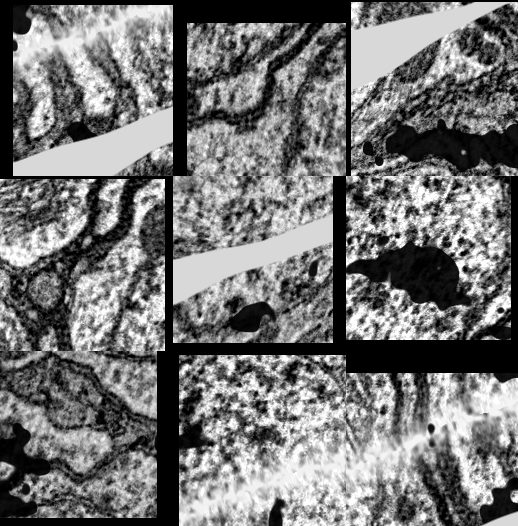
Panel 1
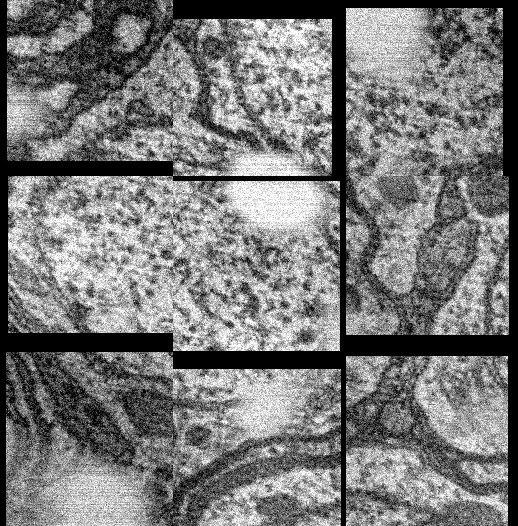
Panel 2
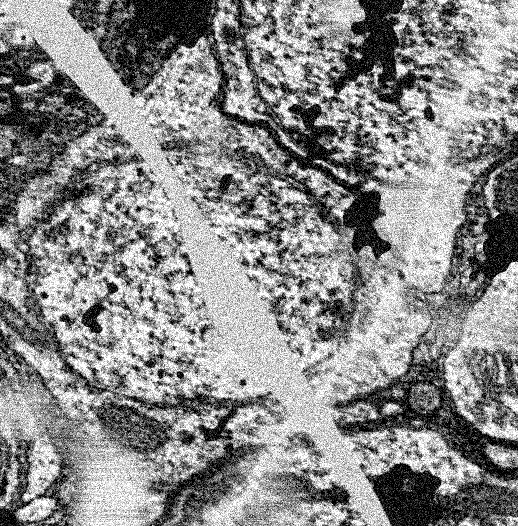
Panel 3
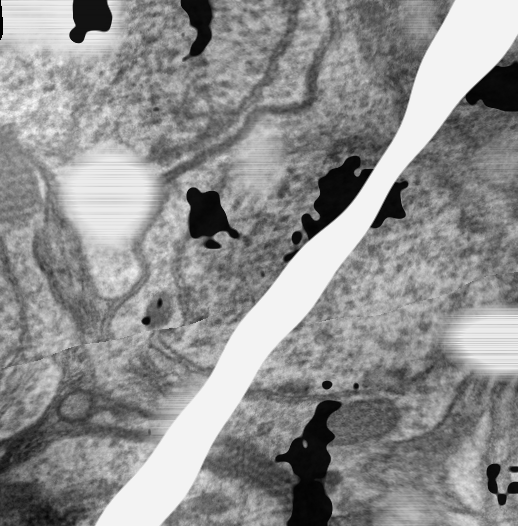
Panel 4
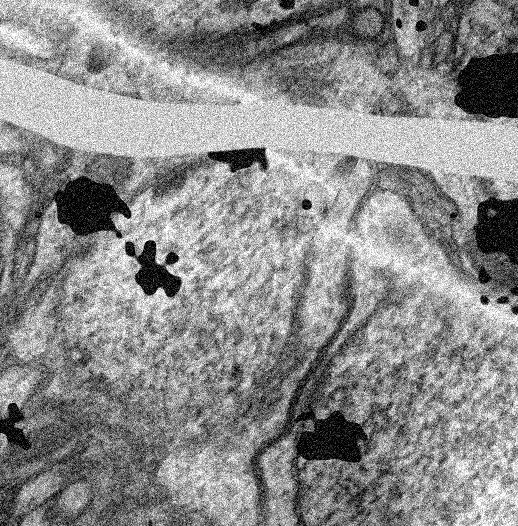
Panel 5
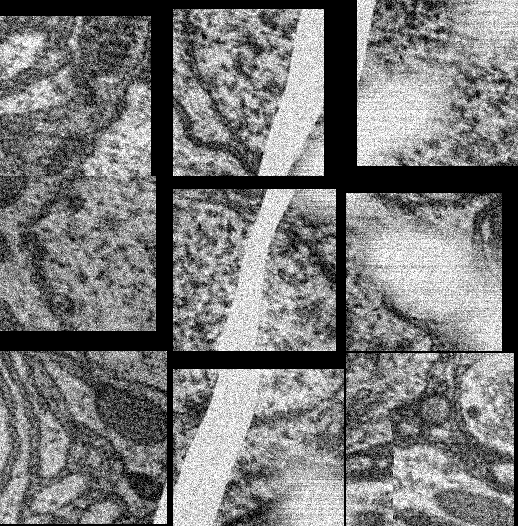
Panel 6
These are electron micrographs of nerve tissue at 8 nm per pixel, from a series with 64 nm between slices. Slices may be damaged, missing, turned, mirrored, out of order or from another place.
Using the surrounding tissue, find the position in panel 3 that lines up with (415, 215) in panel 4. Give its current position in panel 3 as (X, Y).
(115, 224)

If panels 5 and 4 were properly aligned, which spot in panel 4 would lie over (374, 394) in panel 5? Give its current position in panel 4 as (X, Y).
(160, 90)

